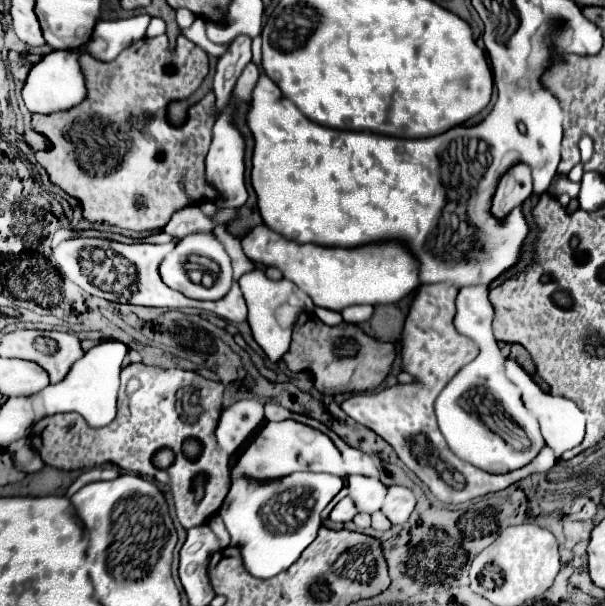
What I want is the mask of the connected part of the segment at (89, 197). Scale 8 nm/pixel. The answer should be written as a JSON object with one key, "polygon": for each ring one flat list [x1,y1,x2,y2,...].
{"polygon":[[155,36,155,38,143,38,137,44,129,46,125,52,121,52,113,62,99,62,95,58,91,58,87,52,79,56,79,66,83,70,85,76,85,84,87,84,87,96,81,104,69,108,69,110,59,110,59,112,51,112,51,114,31,114,33,122,33,130,43,134,47,138,47,148,43,152,35,152,35,160,47,170,49,180,59,186,61,190,65,190,69,196,77,198,83,206,83,218,89,220,91,224,109,224,109,226,119,226,123,230,131,230,131,232,145,232,145,230,161,230,165,228,165,224,171,220,171,216,185,208,189,202,201,202,201,200,215,200,217,192,205,182,205,156,209,150,209,142,211,142,211,126,213,126,213,110,215,110,215,96,213,92,209,92,203,100,199,100,197,104,187,108,187,118,181,122,181,128,171,124,169,120,169,104,177,102,177,100,187,100,205,80,207,72,209,72,209,56,191,40,187,40,185,36,179,36,177,40,177,50,171,54,169,52,169,40,167,36]]}

